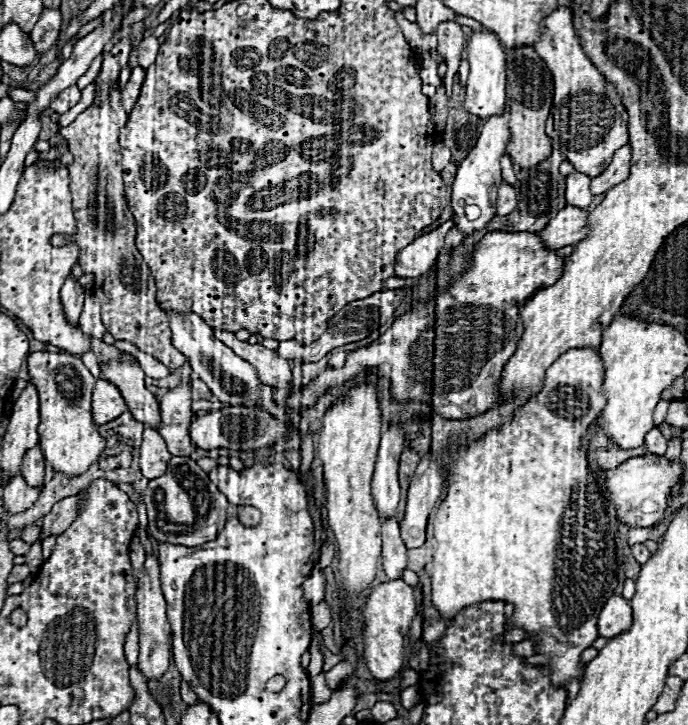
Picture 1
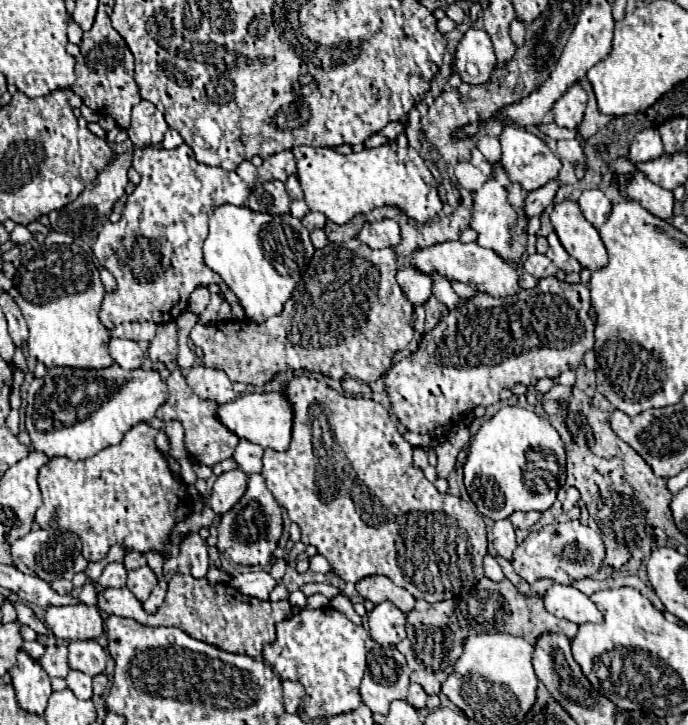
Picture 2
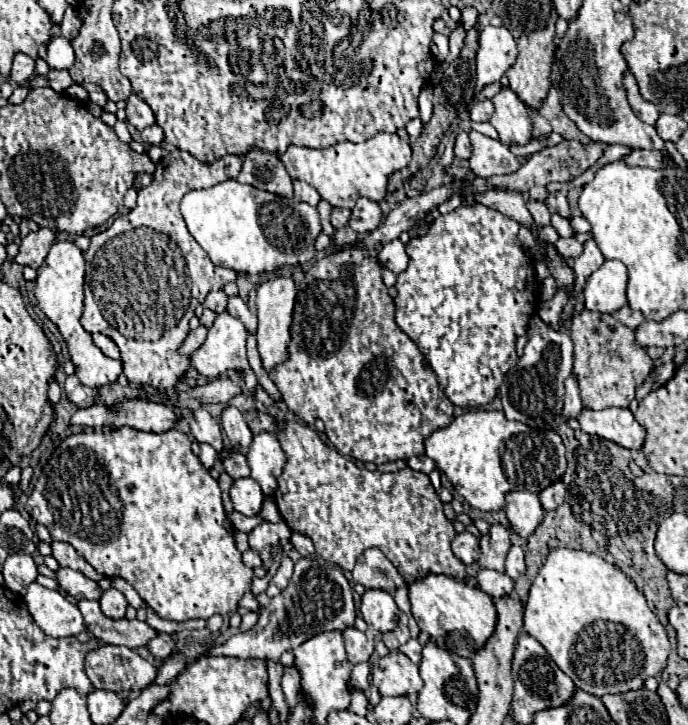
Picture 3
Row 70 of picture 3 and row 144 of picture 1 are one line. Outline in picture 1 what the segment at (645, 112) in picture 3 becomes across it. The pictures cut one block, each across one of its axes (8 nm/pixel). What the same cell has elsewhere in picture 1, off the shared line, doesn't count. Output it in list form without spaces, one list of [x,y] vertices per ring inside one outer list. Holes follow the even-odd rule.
[[[626,144],[624,148],[616,150],[610,166],[596,178],[592,178],[592,194],[604,194],[610,188],[614,188],[616,184],[624,182],[630,174],[630,144]]]

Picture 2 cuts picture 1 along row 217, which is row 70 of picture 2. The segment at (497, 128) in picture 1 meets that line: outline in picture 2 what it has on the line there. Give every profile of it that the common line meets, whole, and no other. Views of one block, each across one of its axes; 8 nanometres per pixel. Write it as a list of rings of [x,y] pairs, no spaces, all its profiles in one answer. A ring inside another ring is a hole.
[[[470,28],[456,46],[456,74],[466,84],[486,84],[496,68],[496,54],[488,32]]]

